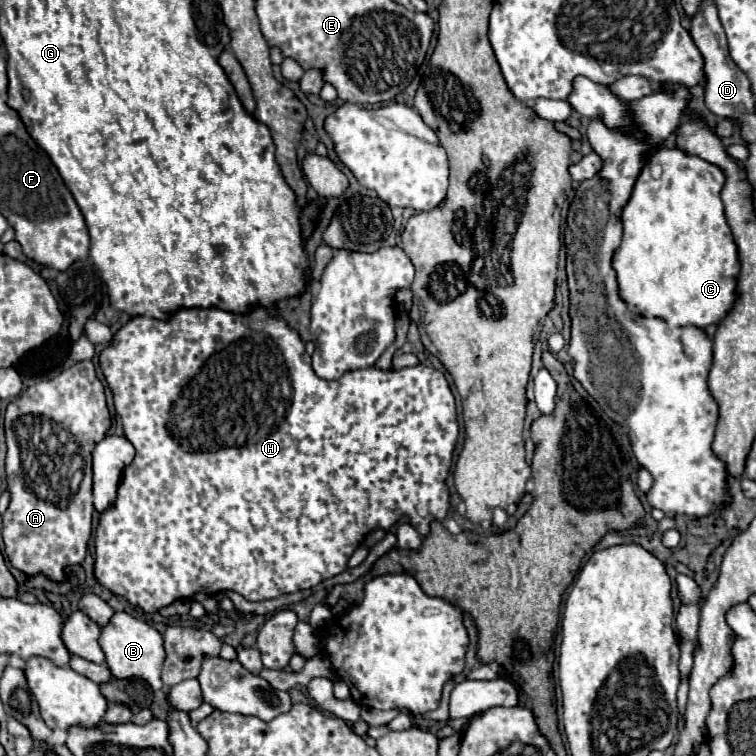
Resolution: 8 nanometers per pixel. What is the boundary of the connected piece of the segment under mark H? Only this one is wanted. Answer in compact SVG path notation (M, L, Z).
M213 306L177 308L163 318L133 316L113 334L113 342L99 354L99 368L113 392L113 404L121 416L125 438L135 446L137 454L121 478L115 502L99 518L95 534L95 580L145 612L157 612L175 600L191 598L195 592L211 594L231 590L247 600L267 600L313 588L341 574L359 542L375 528L389 530L401 516L409 516L415 530L427 536L429 524L447 516L449 492L445 480L459 428L455 398L445 376L435 368L417 364L401 370L379 370L371 366L345 372L339 380L323 380L315 376L299 332L263 306L253 306L247 314L235 314Z

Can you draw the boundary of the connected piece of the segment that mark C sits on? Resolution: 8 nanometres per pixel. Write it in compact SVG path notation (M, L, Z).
M659 148L649 160L621 216L623 240L613 256L619 296L633 314L661 318L667 324L697 328L719 324L737 300L735 292L741 270L737 244L719 196L725 176L715 164L699 160L699 156L687 156L679 148Z

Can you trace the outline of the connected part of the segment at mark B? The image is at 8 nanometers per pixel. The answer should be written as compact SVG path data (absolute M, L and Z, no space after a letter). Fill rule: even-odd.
M115 612L111 620L101 628L99 646L109 658L107 666L113 676L119 676L119 678L135 676L135 678L147 680L153 690L163 688L163 682L159 680L159 664L163 662L163 636L147 622L127 612Z

